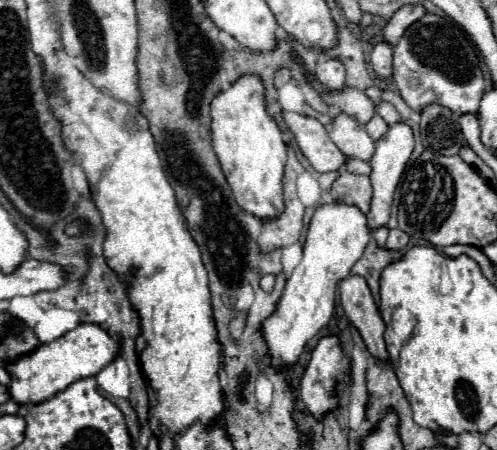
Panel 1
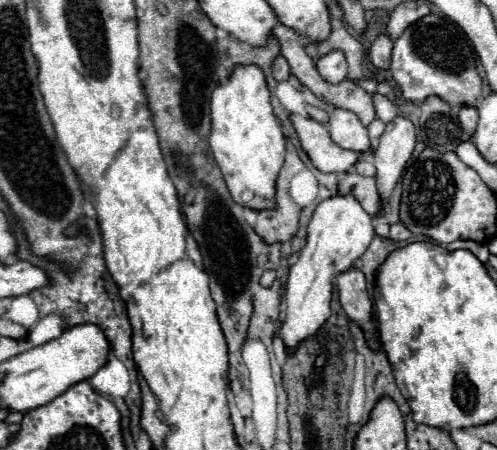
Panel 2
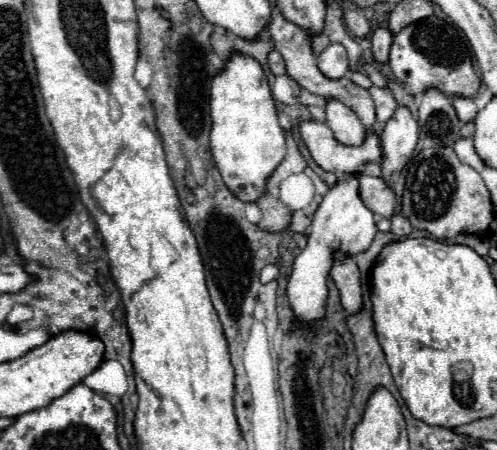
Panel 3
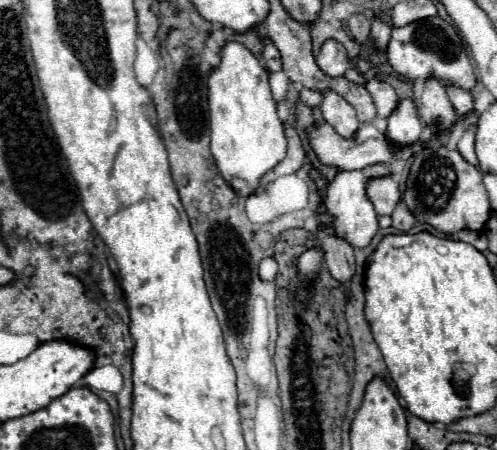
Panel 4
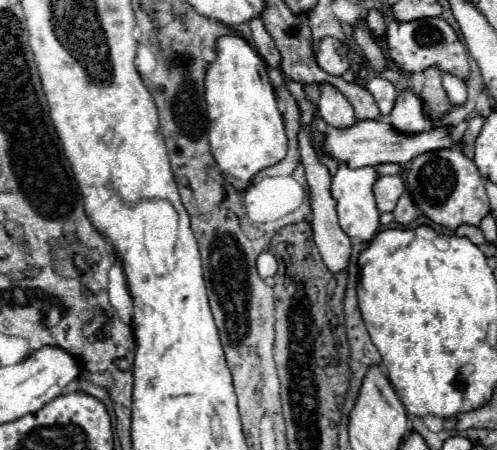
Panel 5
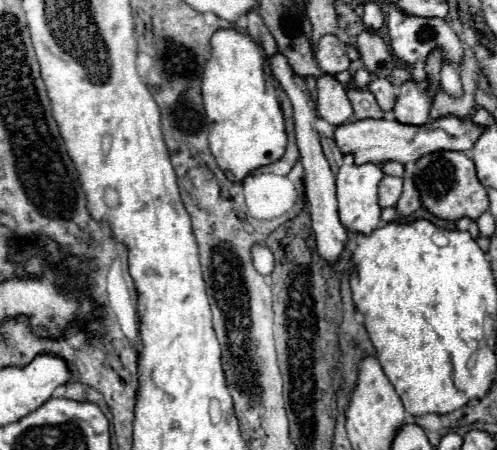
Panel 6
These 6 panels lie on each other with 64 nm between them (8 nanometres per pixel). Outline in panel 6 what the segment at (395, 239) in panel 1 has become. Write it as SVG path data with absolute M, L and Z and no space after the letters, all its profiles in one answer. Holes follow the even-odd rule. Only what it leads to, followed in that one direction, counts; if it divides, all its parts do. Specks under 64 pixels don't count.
M404 178L404 192L396 204L396 212L402 218L408 218L412 212L416 212L420 208L420 196L418 190L414 186L414 182L410 178Z

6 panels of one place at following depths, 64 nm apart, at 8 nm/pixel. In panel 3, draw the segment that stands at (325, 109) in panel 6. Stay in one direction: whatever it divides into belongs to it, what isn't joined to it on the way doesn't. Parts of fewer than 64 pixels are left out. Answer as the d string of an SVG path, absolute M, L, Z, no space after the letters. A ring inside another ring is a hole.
M328 100L326 104L326 124L334 132L334 138L344 146L360 146L366 138L366 128L360 124L358 116L338 100Z

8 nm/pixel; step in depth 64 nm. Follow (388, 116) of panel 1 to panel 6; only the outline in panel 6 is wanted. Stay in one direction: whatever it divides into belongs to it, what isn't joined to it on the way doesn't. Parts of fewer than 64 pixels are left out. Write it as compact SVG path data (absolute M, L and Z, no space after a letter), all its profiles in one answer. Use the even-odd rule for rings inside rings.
M374 78L370 84L368 84L368 90L376 96L380 108L384 112L390 112L394 108L394 102L396 102L396 88L386 80L386 78Z

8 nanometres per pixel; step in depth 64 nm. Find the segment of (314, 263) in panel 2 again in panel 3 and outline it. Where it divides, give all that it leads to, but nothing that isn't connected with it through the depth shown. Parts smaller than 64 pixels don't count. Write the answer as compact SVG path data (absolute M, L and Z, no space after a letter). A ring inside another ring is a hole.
M348 174L346 180L336 182L336 186L330 188L330 192L320 202L320 206L314 214L314 220L312 220L308 244L296 256L296 260L292 264L292 274L288 280L286 294L288 294L288 304L294 312L294 316L300 316L300 320L304 320L304 324L312 324L312 320L320 320L320 316L324 316L324 304L328 298L326 280L334 266L334 252L342 252L346 256L360 254L360 252L368 250L376 232L378 232L378 228L374 224L374 214L360 200L358 180L354 174Z

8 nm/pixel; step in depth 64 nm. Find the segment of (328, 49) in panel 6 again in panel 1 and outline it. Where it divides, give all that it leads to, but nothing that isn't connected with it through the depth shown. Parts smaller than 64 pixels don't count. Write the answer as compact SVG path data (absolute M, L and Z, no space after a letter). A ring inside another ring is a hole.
M322 60L316 66L316 78L324 92L338 92L344 88L344 66L340 60Z

